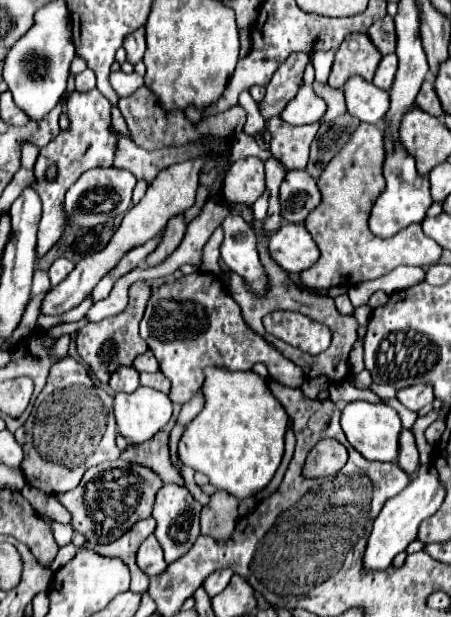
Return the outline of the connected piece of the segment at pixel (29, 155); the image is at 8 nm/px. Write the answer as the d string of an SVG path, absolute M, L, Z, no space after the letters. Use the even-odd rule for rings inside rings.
M25 143L21 149L21 167L32 169L34 167L39 148L32 143Z

